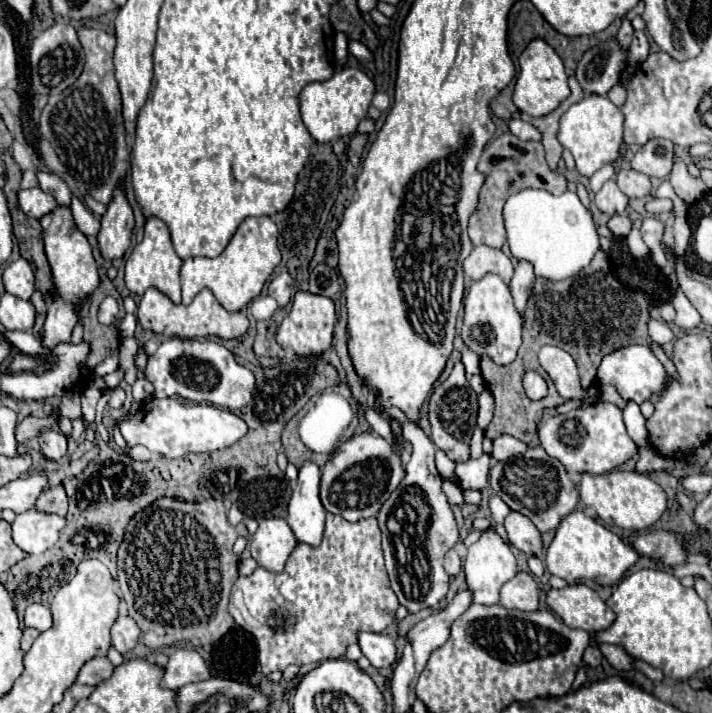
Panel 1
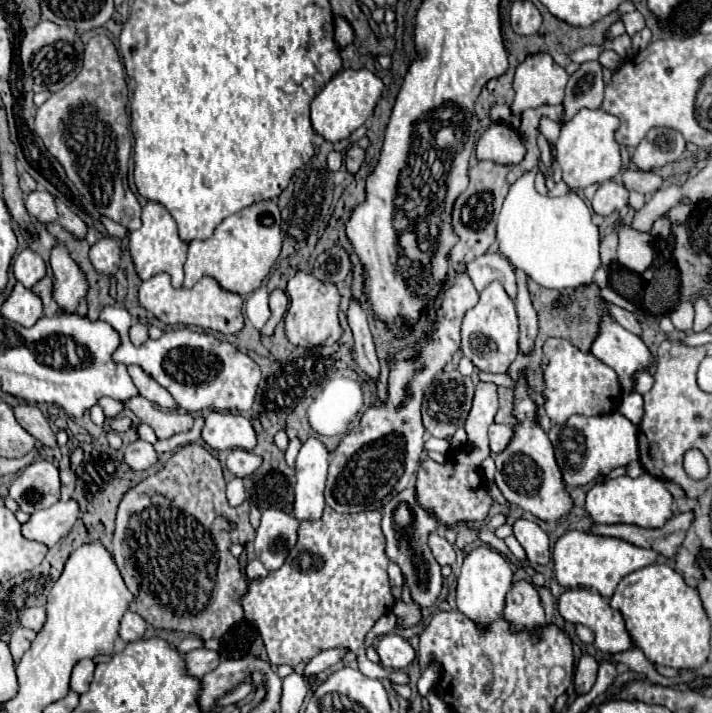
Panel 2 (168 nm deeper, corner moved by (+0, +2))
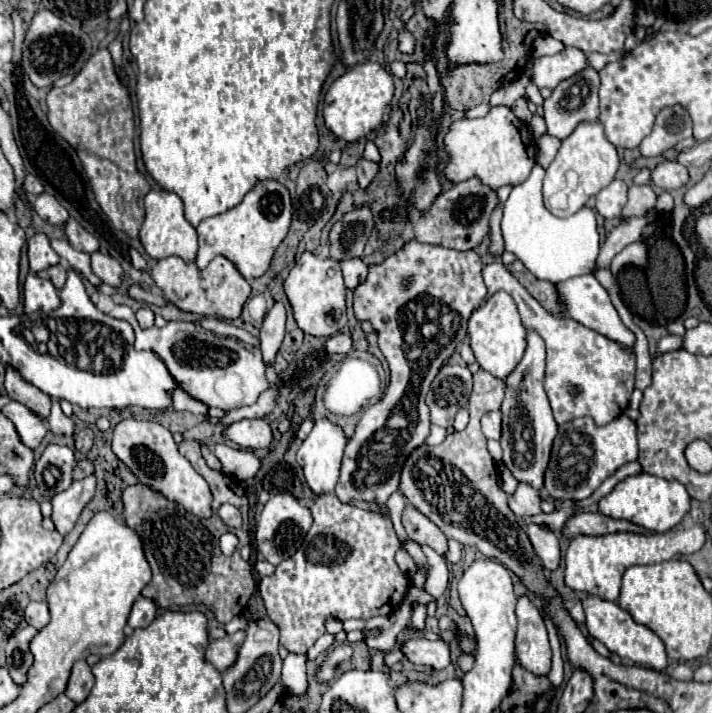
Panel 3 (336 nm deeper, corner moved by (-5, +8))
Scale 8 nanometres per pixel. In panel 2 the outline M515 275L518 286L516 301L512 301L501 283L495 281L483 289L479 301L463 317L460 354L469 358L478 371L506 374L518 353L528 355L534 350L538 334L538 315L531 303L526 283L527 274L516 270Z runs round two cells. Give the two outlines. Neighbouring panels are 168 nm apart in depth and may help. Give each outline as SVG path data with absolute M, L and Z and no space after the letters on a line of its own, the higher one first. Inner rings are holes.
M516 270L515 275L518 286L518 294L514 301L519 327L518 351L520 354L528 355L534 350L534 342L538 334L538 315L531 303L526 283L527 274L522 270Z
M492 282L480 293L479 301L463 317L460 354L469 358L476 369L506 374L518 356L519 327L514 301L499 282Z

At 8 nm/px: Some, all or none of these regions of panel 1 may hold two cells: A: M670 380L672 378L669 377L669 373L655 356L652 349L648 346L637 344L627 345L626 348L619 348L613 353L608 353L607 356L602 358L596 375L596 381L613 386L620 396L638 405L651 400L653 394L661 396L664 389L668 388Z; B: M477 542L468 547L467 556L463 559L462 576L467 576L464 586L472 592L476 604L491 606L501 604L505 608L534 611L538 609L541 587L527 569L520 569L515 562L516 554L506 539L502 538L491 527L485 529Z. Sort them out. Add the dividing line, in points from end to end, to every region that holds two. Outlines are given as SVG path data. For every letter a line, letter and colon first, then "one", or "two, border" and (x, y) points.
A: one
B: two, border (520, 569), (500, 588), (500, 603)

